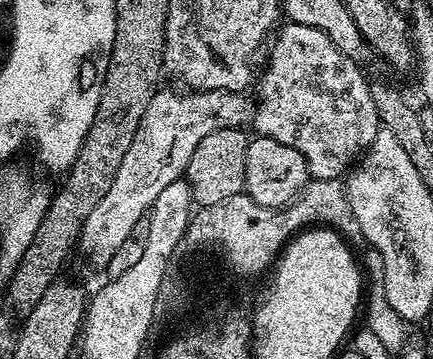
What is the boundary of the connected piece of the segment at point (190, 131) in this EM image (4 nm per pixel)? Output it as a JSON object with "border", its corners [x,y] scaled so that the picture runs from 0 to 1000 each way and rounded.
{"border":[[[370,251],[353,262],[335,318],[326,318],[316,373],[307,373],[307,398],[289,426],[242,552],[233,552],[206,607],[196,607],[178,691],[229,752],[245,749],[252,719],[270,708],[289,663],[298,663],[298,652],[333,621],[353,563],[363,563],[363,540],[372,540],[390,507],[416,499],[430,482],[436,440],[446,440],[446,418],[455,418],[455,396],[464,396],[464,384],[483,384],[497,362],[561,357],[582,343],[584,290],[559,256],[411,253]]]}

